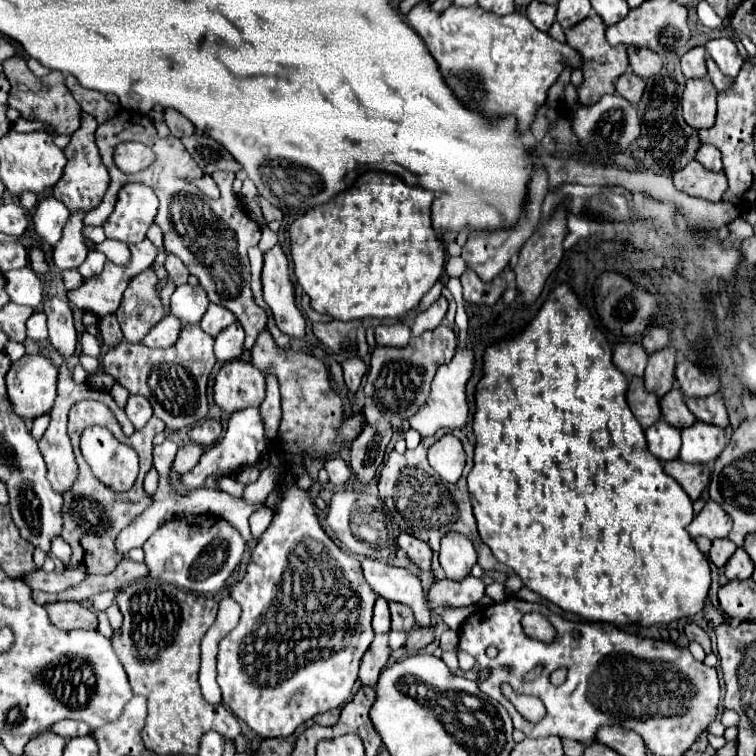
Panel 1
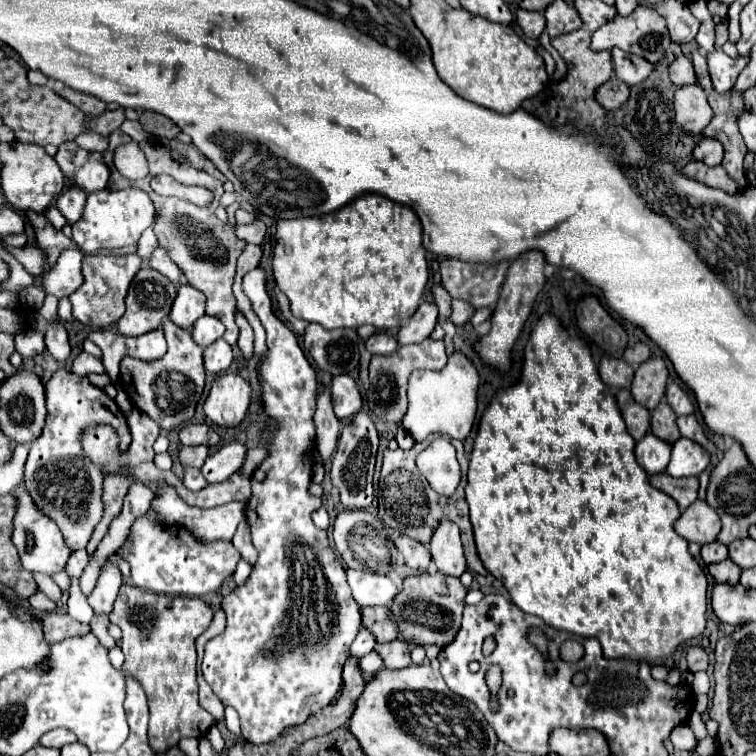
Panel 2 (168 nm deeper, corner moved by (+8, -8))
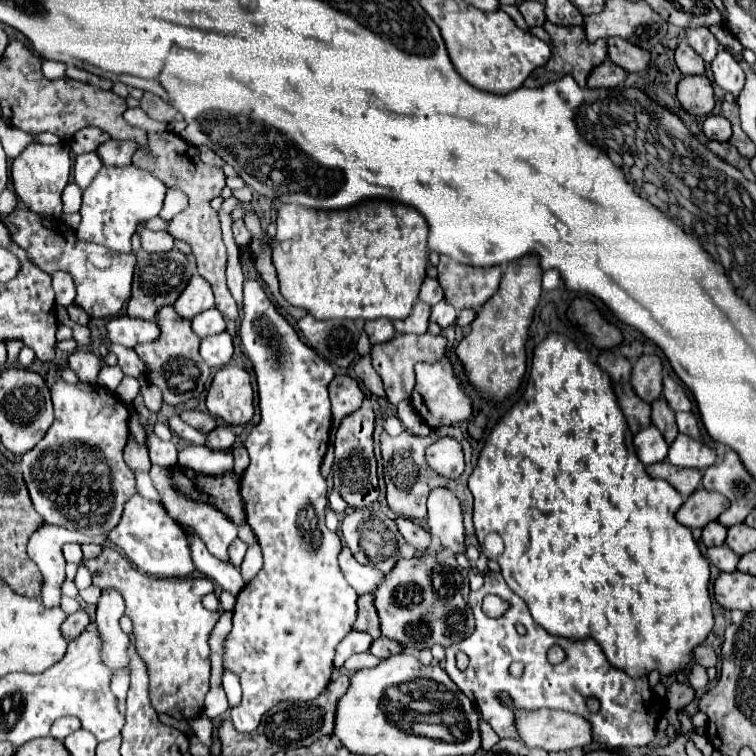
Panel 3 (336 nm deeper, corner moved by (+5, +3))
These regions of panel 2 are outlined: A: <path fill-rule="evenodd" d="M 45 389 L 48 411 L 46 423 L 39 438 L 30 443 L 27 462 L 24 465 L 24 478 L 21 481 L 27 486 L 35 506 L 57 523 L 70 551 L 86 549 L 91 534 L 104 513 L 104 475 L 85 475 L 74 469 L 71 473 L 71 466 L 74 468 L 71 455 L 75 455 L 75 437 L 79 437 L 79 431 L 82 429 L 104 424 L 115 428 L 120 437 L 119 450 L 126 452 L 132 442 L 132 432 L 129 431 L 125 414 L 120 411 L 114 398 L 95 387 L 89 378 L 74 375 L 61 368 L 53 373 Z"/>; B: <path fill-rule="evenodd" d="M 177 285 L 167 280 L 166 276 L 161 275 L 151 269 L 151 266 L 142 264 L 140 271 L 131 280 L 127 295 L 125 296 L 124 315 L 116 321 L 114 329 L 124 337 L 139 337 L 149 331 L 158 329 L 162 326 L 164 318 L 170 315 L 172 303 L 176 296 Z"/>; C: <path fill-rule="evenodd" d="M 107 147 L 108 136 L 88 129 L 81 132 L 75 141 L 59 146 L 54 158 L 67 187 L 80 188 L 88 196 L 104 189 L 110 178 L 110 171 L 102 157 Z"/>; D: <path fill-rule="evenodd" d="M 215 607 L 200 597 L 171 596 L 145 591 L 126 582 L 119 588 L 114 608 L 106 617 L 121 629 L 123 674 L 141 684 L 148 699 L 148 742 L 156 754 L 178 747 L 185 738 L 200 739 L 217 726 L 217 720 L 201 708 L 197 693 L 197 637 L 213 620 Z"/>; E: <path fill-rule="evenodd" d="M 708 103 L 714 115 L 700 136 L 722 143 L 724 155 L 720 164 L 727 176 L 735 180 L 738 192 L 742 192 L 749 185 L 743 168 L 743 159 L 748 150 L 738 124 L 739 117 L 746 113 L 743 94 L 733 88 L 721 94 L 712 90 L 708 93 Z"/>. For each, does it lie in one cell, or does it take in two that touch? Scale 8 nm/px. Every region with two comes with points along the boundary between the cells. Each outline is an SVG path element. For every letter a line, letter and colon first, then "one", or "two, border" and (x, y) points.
A: one
B: one
C: two, border (74, 142), (83, 148), (101, 154)
D: one
E: one

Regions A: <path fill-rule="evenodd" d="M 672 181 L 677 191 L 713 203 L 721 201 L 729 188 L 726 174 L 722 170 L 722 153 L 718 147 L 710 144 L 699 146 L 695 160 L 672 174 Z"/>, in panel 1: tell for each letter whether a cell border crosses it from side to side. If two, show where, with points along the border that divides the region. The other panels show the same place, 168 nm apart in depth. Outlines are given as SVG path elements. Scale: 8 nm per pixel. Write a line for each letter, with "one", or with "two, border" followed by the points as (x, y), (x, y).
A: two, border (695, 160), (698, 160), (709, 170), (721, 170)

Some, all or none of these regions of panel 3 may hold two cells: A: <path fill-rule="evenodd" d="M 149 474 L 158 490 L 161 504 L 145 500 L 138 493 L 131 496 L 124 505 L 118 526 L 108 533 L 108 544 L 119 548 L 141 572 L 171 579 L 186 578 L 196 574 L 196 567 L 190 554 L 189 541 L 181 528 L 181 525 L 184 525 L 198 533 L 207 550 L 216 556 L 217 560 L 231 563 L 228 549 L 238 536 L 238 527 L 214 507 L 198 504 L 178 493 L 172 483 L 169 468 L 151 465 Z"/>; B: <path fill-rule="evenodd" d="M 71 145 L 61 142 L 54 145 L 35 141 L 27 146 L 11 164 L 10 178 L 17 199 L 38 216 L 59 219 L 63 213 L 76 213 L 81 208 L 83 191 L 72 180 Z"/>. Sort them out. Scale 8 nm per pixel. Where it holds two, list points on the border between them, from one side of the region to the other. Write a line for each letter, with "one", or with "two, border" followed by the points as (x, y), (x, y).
A: two, border (162, 504), (165, 511), (181, 524)
B: two, border (71, 179), (62, 188), (61, 192), (63, 212)

